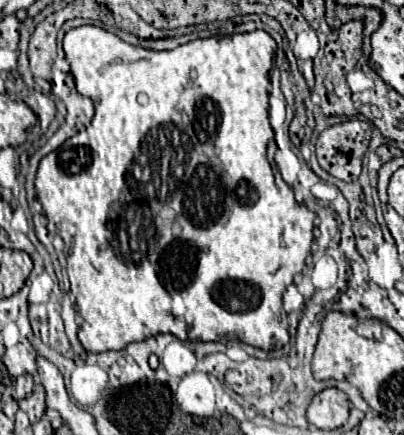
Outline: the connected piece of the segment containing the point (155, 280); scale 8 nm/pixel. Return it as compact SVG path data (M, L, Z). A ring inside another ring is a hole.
M80 26L66 32L63 50L66 52L66 60L70 62L76 88L82 96L88 96L94 102L96 114L86 132L68 138L58 150L50 152L40 160L35 190L48 218L48 230L59 235L66 247L68 274L76 280L76 288L80 294L76 296L76 308L82 316L78 340L86 352L122 350L130 342L140 342L156 334L174 334L176 338L184 334L184 340L192 342L240 340L262 350L274 350L276 346L282 348L284 344L288 344L288 316L282 308L282 298L284 290L292 284L294 276L300 274L306 266L306 256L310 254L310 246L314 240L312 228L316 214L294 200L292 188L284 182L274 162L278 148L274 130L268 122L268 72L273 66L276 49L274 38L264 30L252 30L246 34L234 34L224 38L212 36L206 40L192 40L188 44L164 52L136 48L120 40L116 34L98 26ZM162 282L172 282L174 286L170 288ZM174 288L178 288L178 304L174 302Z

